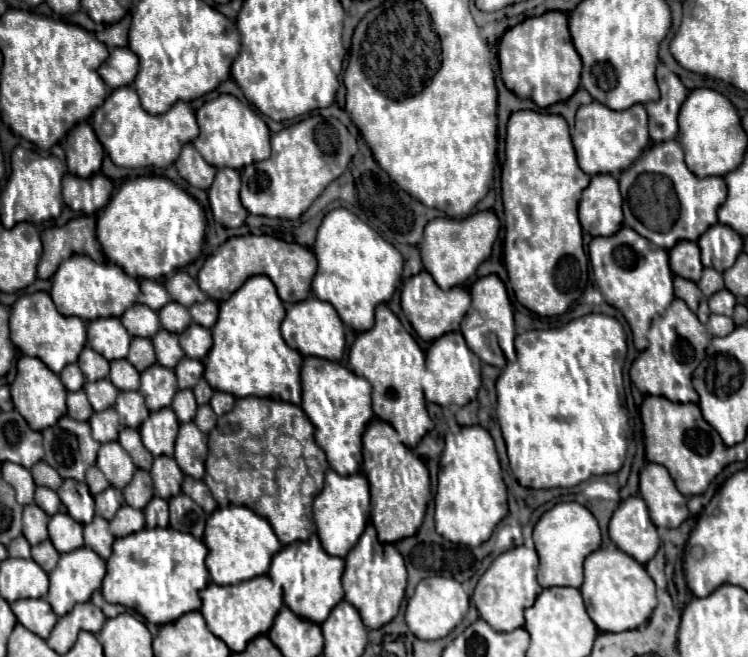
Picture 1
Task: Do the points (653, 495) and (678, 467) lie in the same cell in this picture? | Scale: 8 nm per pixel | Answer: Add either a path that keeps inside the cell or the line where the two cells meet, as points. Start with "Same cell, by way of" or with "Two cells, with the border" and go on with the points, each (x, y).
Two cells, with the border (649, 462), (664, 466), (667, 473), (670, 473), (679, 493), (688, 497)

